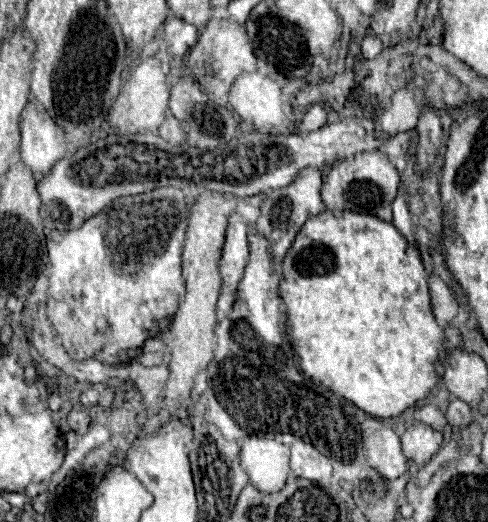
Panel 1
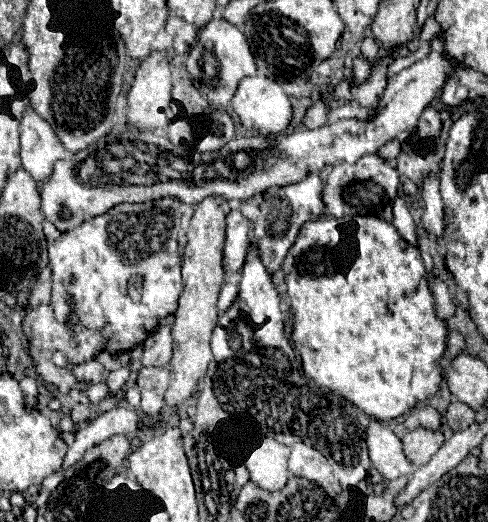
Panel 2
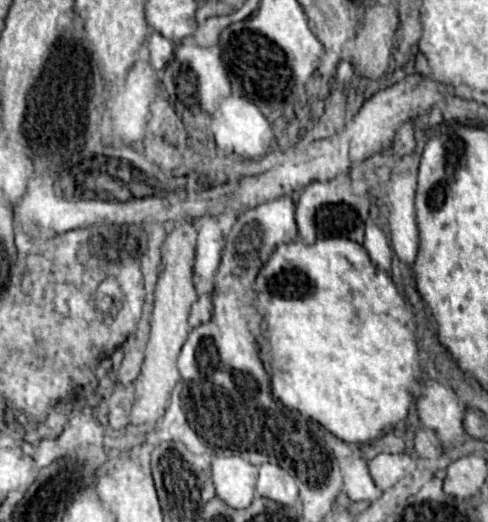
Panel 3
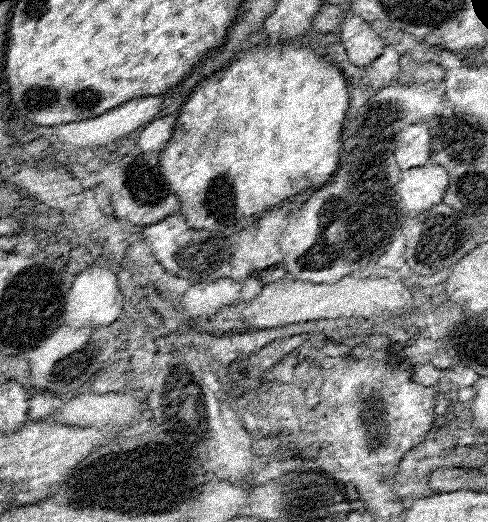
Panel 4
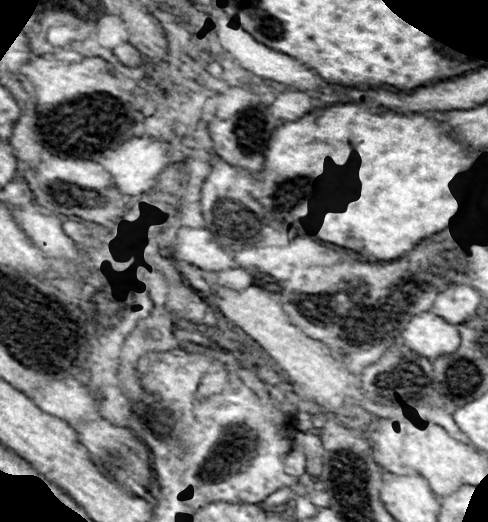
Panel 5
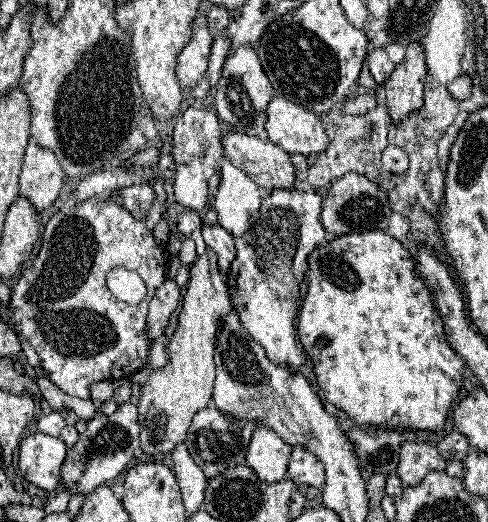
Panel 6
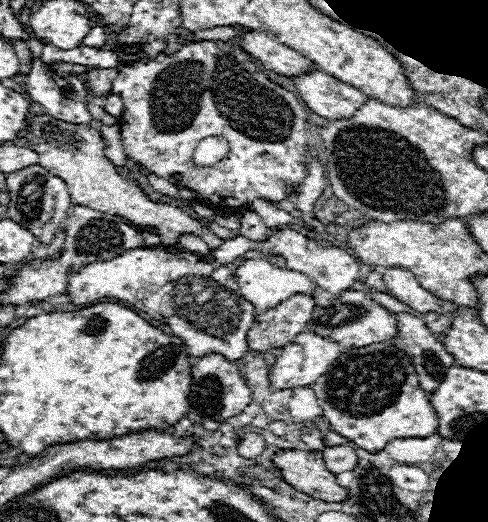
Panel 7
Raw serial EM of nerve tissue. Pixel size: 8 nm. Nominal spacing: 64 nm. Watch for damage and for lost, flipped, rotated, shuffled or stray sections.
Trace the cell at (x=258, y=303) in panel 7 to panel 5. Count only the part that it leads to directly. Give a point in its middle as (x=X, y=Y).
(x=199, y=247)

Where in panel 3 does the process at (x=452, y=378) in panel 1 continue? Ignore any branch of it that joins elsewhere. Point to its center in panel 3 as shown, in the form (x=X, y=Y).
(x=440, y=409)

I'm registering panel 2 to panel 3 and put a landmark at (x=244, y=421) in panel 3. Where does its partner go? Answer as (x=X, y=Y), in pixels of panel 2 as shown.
(x=277, y=402)

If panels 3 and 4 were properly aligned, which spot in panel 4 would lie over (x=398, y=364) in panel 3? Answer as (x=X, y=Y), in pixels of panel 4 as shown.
(x=258, y=74)

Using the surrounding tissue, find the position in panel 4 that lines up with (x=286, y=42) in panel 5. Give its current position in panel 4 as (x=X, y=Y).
(x=105, y=99)

